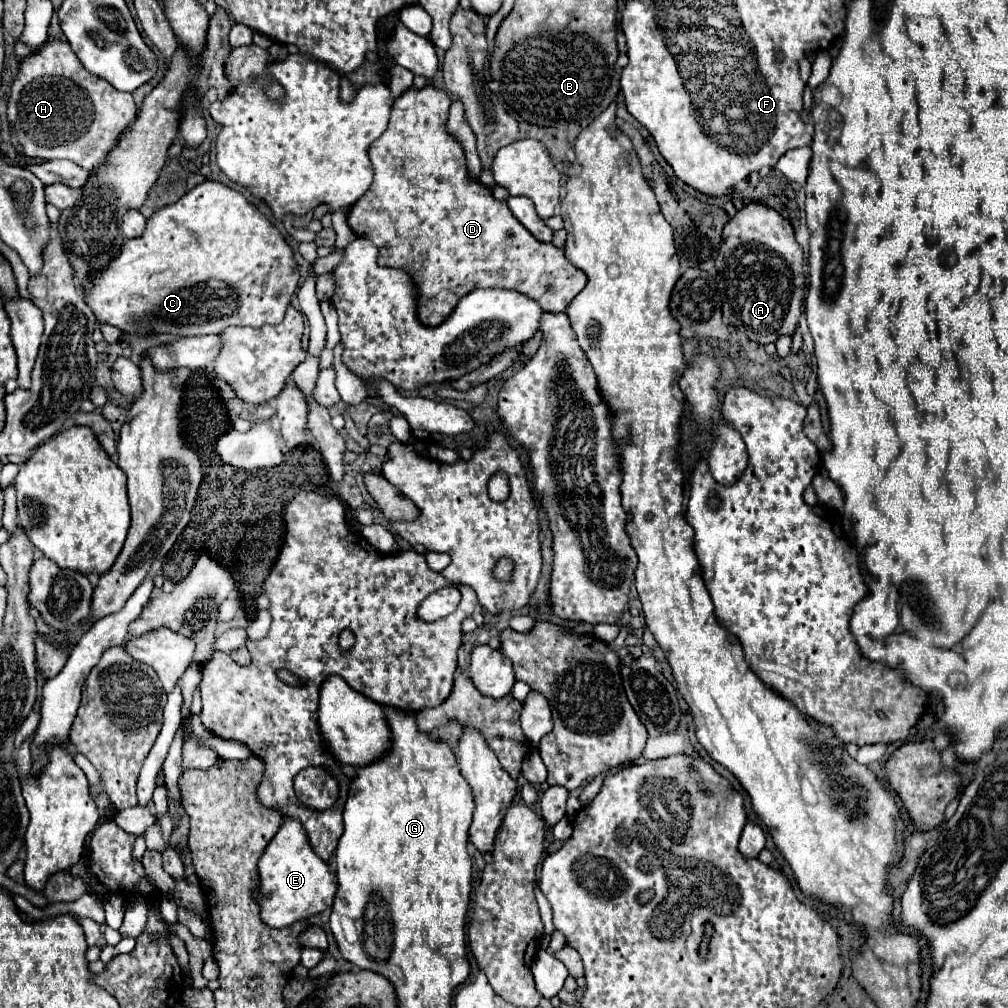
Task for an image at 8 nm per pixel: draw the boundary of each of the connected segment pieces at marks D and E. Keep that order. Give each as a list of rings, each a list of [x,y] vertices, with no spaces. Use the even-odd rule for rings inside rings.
[[[424,86],[422,90],[408,88],[394,100],[386,132],[370,146],[374,182],[348,212],[350,228],[356,236],[368,238],[378,246],[380,266],[410,274],[418,290],[418,320],[426,326],[438,326],[454,310],[456,302],[476,288],[516,290],[536,300],[544,312],[564,312],[586,286],[586,274],[566,260],[562,248],[536,242],[536,238],[516,222],[506,202],[494,200],[492,192],[480,182],[468,182],[464,174],[464,152],[444,130],[450,104],[450,96],[434,86]]]
[[[286,816],[276,836],[270,840],[264,856],[258,862],[260,892],[258,902],[262,920],[272,928],[290,926],[296,920],[310,918],[332,906],[338,890],[338,880],[330,872],[330,864],[324,862],[308,842],[306,830],[300,820]]]

